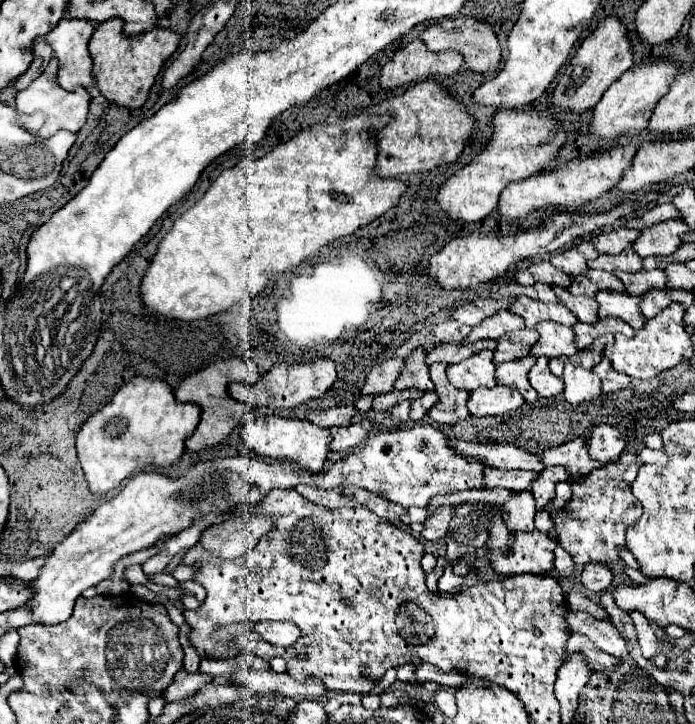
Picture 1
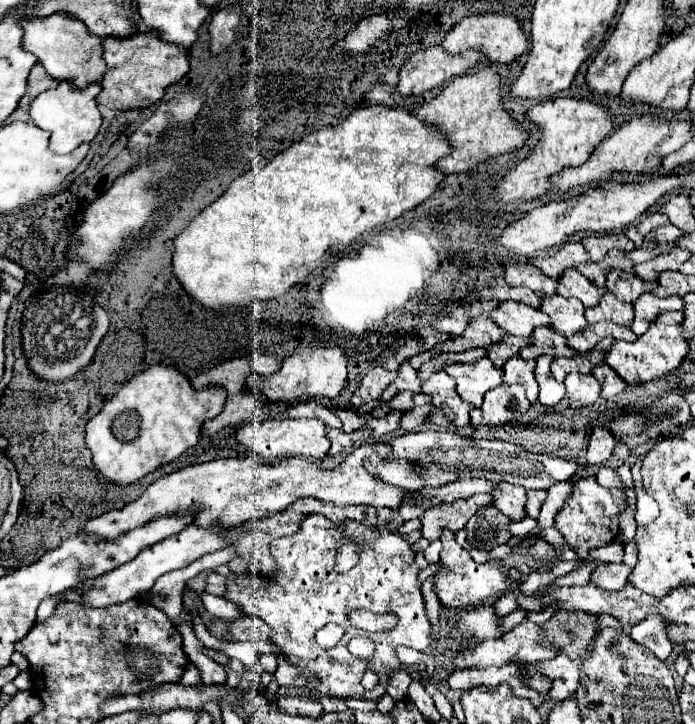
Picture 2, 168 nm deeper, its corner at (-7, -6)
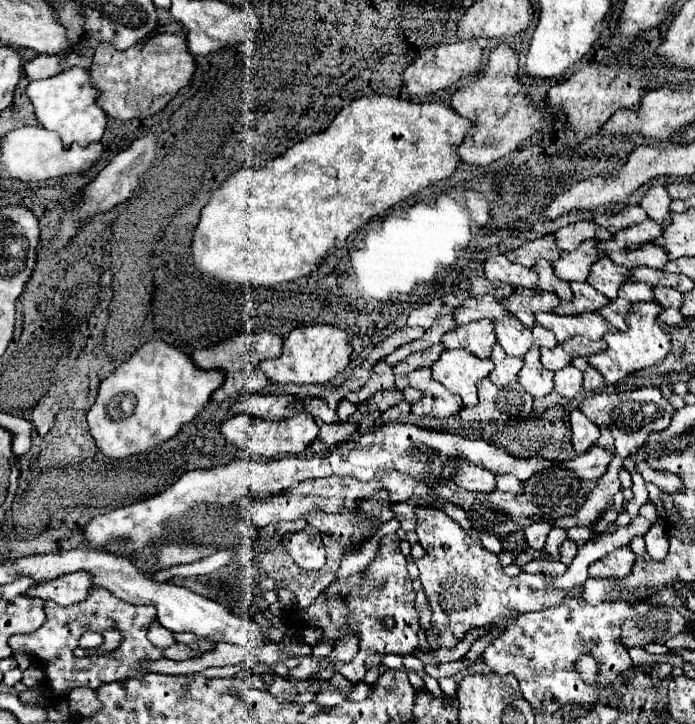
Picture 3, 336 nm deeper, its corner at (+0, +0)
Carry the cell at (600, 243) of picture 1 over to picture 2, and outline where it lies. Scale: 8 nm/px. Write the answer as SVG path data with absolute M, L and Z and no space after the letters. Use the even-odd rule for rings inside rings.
M586 236L582 238L582 244L588 252L590 262L600 262L606 256L606 252L614 248L614 242L610 240L610 236Z

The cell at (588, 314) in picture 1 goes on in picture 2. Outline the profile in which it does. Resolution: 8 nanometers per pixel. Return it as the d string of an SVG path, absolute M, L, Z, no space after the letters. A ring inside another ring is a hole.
M558 294L542 296L540 310L552 318L550 328L554 332L560 332L562 336L572 336L572 334L584 330L584 326L588 324L584 320L586 308L576 298L564 298Z

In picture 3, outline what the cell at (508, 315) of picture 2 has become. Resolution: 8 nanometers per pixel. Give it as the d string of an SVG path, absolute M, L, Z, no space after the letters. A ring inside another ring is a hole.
M471 296L467 298L457 310L455 310L455 318L457 324L469 324L469 322L477 322L481 318L489 318L489 320L497 320L497 318L505 318L505 314L509 314L509 310L505 310L505 306L501 306L501 300L497 300L495 296Z

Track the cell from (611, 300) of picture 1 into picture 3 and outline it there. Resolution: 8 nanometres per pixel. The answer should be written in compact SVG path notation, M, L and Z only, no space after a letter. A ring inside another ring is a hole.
M573 282L571 284L573 290L573 300L571 302L561 302L557 306L557 314L561 316L573 316L573 314L583 314L583 312L597 312L601 306L607 306L611 300L605 298L605 294L597 292L593 286L589 286L587 282Z

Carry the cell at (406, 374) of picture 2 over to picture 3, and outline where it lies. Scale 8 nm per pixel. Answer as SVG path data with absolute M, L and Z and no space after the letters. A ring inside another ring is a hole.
M379 360L373 368L373 376L369 378L369 382L359 390L359 392L351 392L347 394L347 400L351 402L365 402L367 398L371 398L375 392L379 390L387 390L387 388L393 388L395 386L395 374L393 374L393 366L387 364L385 360Z

